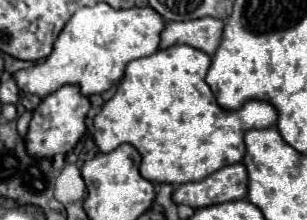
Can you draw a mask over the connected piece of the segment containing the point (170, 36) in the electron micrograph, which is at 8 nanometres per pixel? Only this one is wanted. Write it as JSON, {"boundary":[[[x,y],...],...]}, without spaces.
{"boundary":[[[212,17],[166,21],[160,33],[160,49],[168,49],[172,45],[190,45],[212,55],[212,51],[216,51],[216,43],[220,43],[220,27],[224,27],[224,23]]]}

